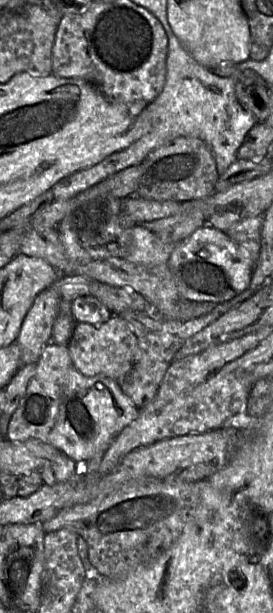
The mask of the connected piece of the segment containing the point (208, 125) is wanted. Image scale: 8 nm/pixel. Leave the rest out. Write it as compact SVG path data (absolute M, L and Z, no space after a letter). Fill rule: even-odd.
M172 28L165 31L168 38L166 82L162 95L147 107L137 124L138 139L128 147L114 152L99 163L77 171L58 181L50 191L54 201L69 199L106 180L116 173L139 164L153 150L177 137L204 141L212 150L218 174L222 174L237 159L237 151L256 118L238 101L234 77L221 77L200 65L182 46Z

